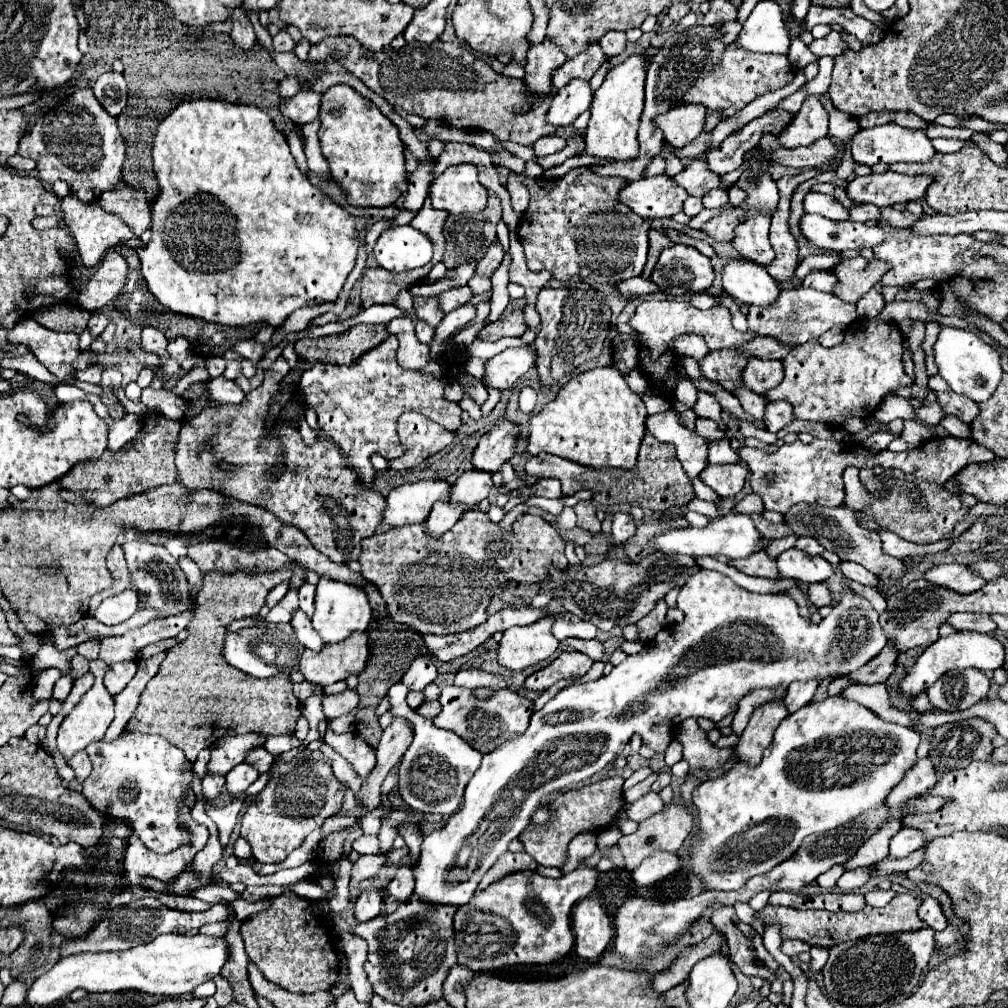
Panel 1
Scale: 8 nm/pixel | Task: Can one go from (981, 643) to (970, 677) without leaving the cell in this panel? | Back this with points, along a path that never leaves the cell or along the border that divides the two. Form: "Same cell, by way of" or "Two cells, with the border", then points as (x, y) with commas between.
Two cells, with the border (926, 692), (927, 688), (933, 685), (934, 681), (937, 681), (937, 678), (945, 672), (961, 671), (965, 668), (973, 667), (987, 673)

